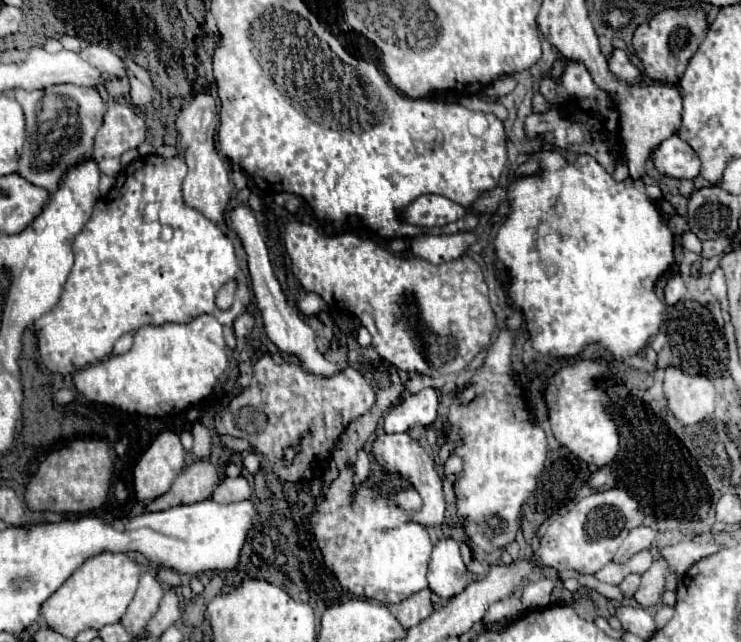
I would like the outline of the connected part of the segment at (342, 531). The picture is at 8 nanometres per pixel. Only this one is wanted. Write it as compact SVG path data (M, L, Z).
M352 467L340 471L340 477L316 503L316 513L310 517L312 531L322 549L326 567L344 589L388 605L400 603L408 595L428 587L426 569L432 543L428 531L406 517L406 511L418 511L422 507L422 499L412 489L384 495L366 483L362 483L352 497L352 473Z

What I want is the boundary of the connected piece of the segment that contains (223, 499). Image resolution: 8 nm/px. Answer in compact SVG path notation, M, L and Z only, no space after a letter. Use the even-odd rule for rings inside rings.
M234 477L234 479L224 479L220 487L212 493L212 501L216 503L234 503L234 501L244 501L252 499L252 485L246 477Z

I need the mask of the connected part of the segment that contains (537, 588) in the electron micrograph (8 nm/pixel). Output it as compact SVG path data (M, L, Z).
M540 579L540 581L532 581L524 587L522 591L522 605L526 609L542 609L550 605L550 593L552 587L556 587L558 583L552 583L550 579Z

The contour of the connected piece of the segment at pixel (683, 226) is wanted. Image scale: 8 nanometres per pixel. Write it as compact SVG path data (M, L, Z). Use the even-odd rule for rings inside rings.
M674 215L674 217L670 217L670 229L672 229L672 233L674 235L682 235L682 233L686 233L686 231L690 231L690 227L688 227L688 221L684 219L684 217L680 217L680 215Z

